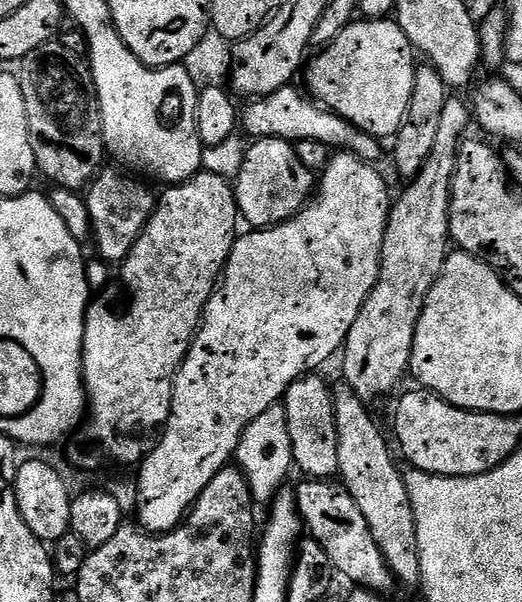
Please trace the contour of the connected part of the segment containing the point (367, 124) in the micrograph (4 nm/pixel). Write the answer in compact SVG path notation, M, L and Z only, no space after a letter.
M390 17L356 20L316 54L305 66L306 93L374 138L394 139L407 118L417 81L417 51L398 22Z

